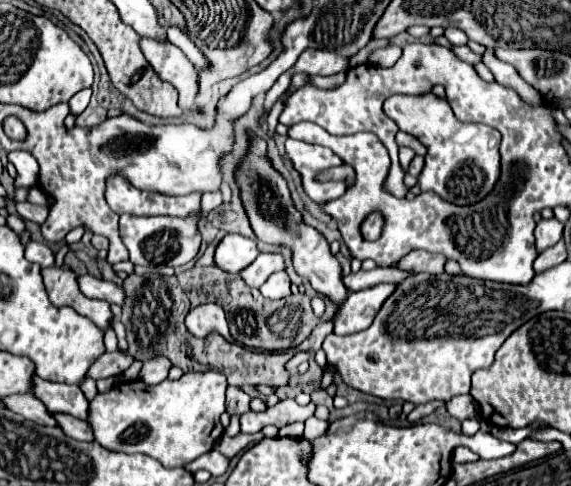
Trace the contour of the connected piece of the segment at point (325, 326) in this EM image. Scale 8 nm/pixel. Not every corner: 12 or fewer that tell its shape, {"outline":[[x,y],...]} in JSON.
{"outline":[[333,318],[317,324],[311,336],[297,350],[321,348],[325,336],[333,332]]}

